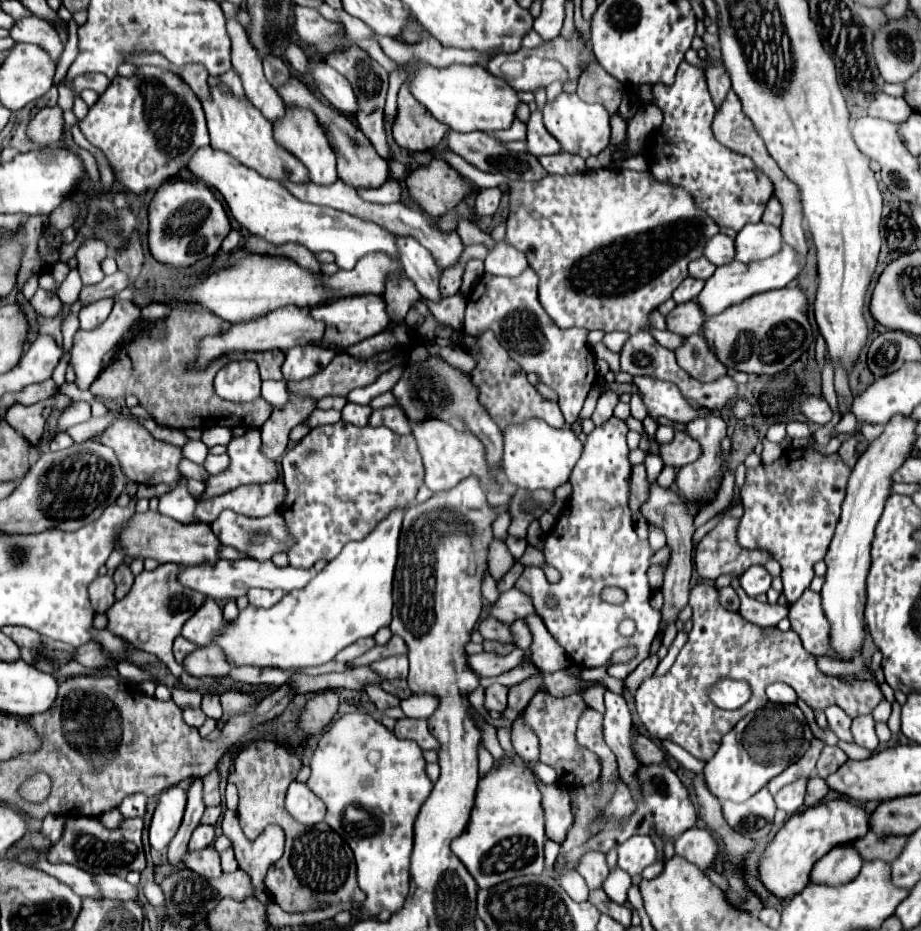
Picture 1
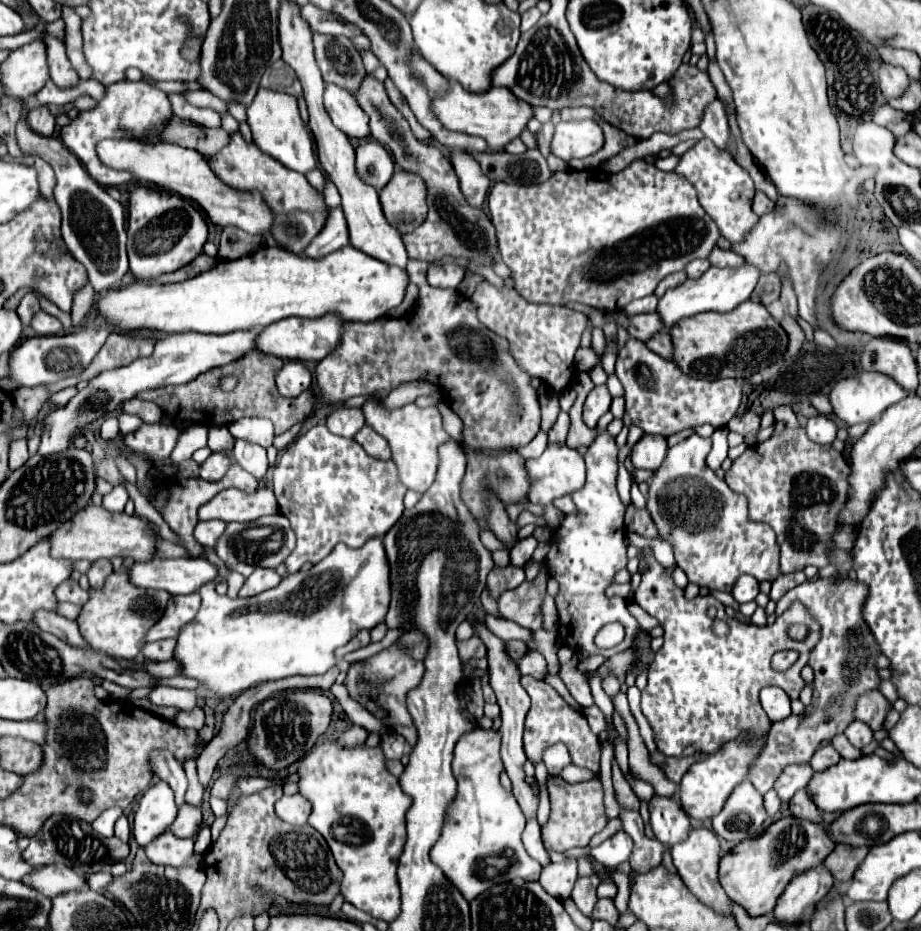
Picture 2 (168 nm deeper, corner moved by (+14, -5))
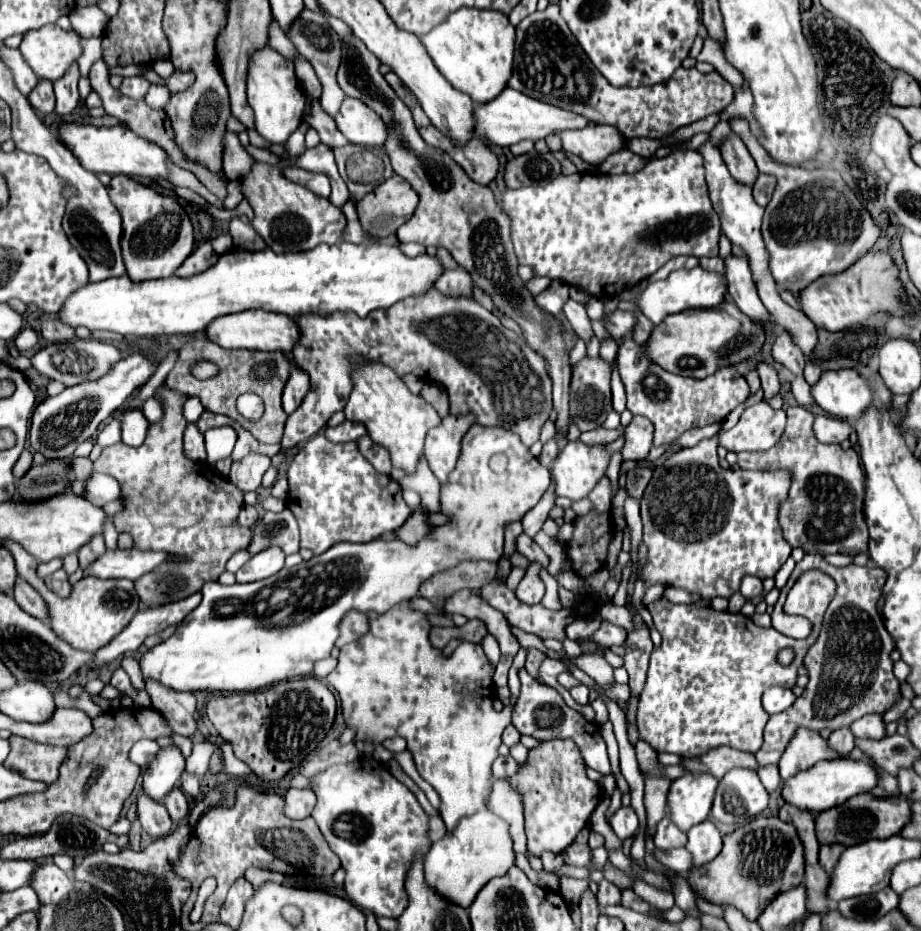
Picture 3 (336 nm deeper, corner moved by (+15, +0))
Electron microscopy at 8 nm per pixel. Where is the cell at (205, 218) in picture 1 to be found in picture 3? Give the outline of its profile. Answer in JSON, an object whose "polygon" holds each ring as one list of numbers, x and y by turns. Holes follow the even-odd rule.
{"polygon":[[124,175,112,177,108,191,110,191,114,205,118,207,122,215,122,255,124,255,128,277,132,277,132,281,146,281,146,279,162,279,162,277,174,275,178,265,184,263,184,259,194,249,194,227,186,209,176,201,176,197,158,193,152,187,146,187]]}

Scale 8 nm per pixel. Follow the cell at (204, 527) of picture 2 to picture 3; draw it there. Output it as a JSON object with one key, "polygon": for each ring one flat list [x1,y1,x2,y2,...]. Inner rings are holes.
{"polygon":[[246,505,246,507,242,507,242,511,240,511,240,515,238,515,238,525,242,525,242,527,252,527,256,519,258,519,256,507]]}

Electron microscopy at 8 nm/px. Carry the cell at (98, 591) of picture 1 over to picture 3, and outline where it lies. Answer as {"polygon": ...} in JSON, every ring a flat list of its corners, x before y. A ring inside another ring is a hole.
{"polygon":[[60,569,60,571,52,573,50,577,46,577,44,583,50,591,54,591,60,597,68,597,72,593,72,583,68,581,68,573,64,569]]}

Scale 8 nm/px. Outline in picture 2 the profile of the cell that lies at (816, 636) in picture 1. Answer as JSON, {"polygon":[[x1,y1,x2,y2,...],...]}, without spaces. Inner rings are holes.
{"polygon":[[829,576,805,580,803,584,785,592,785,596,777,602,775,614,781,616,793,600,801,600,821,624,821,642,813,648,809,656,809,666,815,670,811,708,805,708,803,716,789,716,781,722,775,722,765,740,765,750,761,750,757,762,749,766,747,780,761,794,773,788,777,776,783,772,787,764,809,762,819,742,829,742,833,736,843,734,849,722,855,720,853,708,857,706,857,698,871,690,879,690,881,678,877,674,875,660,881,652,877,650,877,642,871,630,865,626,865,620,861,618,865,594,869,592,855,578,845,578,845,582,833,586,833,576]]}

